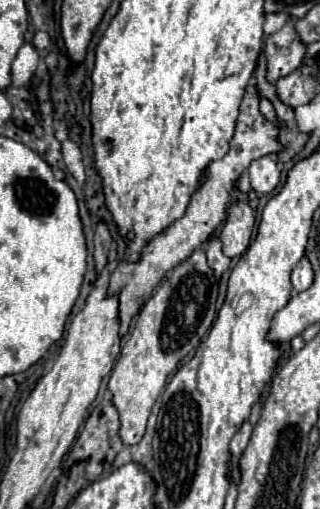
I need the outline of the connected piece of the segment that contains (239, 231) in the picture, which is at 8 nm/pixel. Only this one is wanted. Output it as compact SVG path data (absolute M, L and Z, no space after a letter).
M245 201L231 203L227 209L225 225L219 233L219 239L223 243L223 253L227 257L241 257L251 241L251 231L255 225L253 209Z

